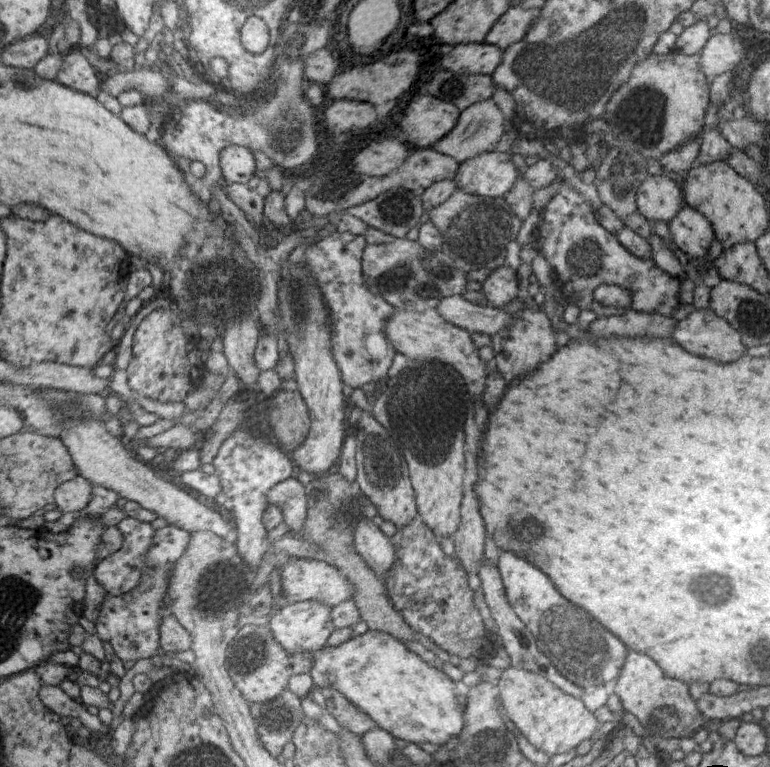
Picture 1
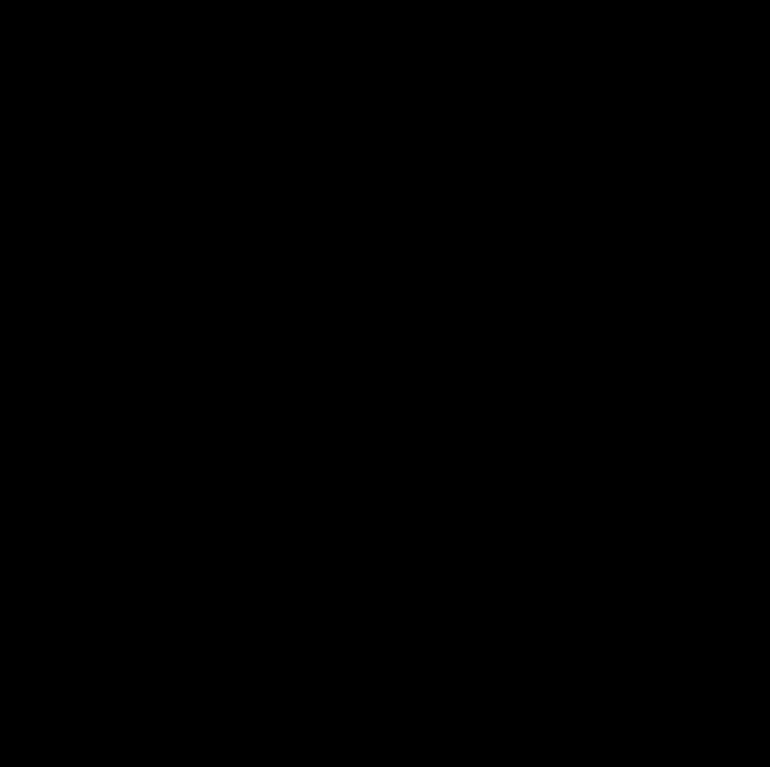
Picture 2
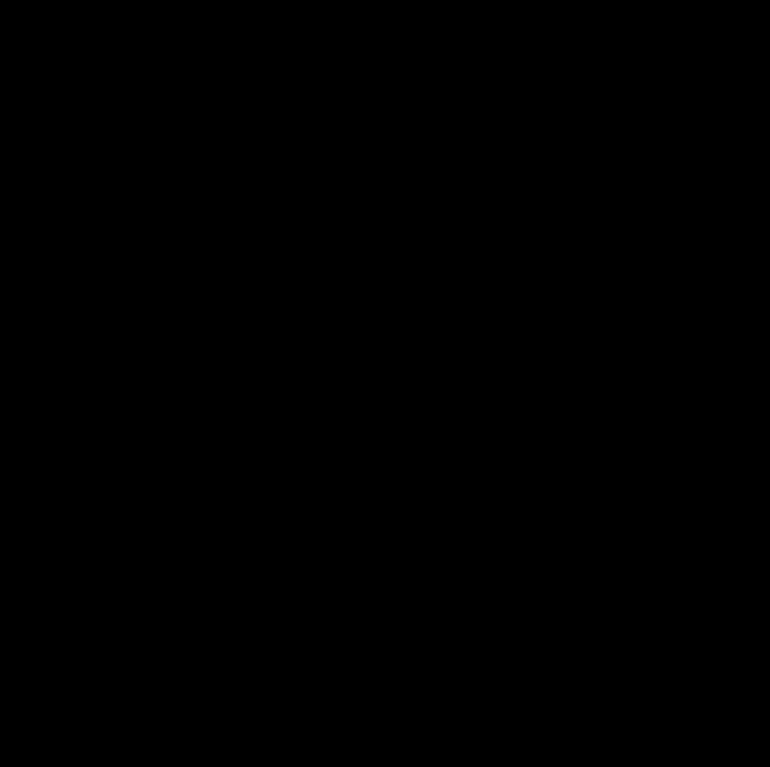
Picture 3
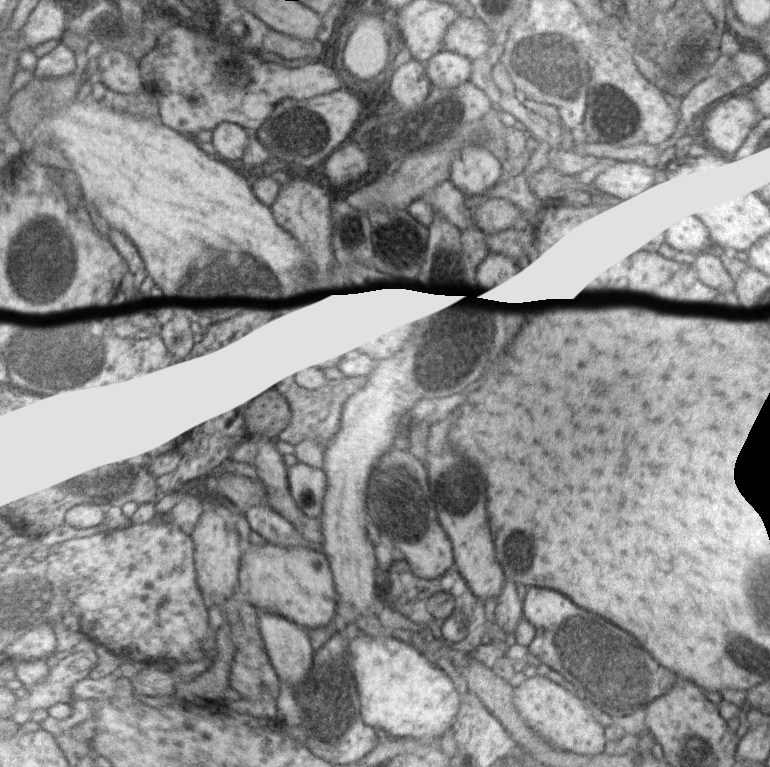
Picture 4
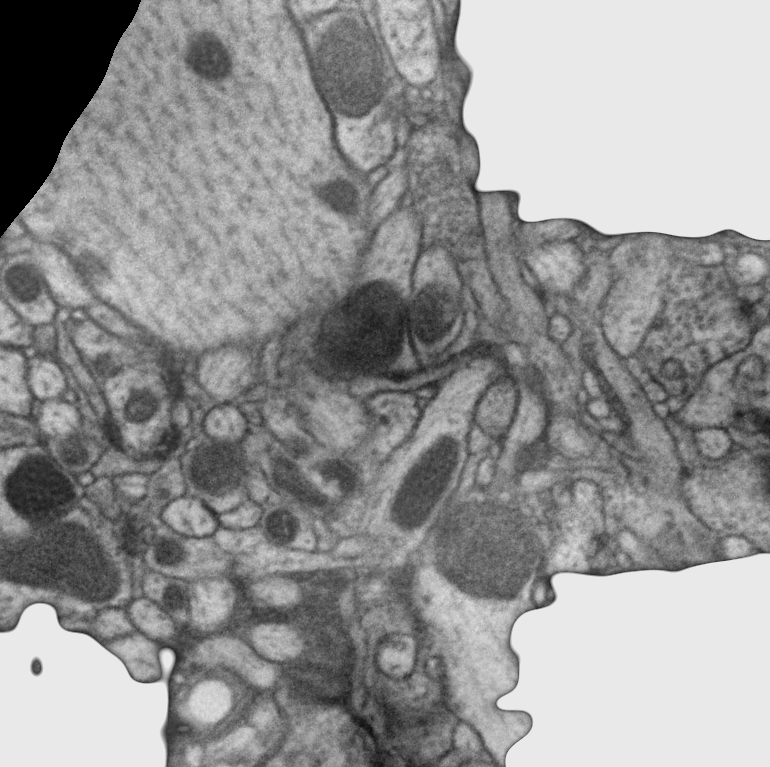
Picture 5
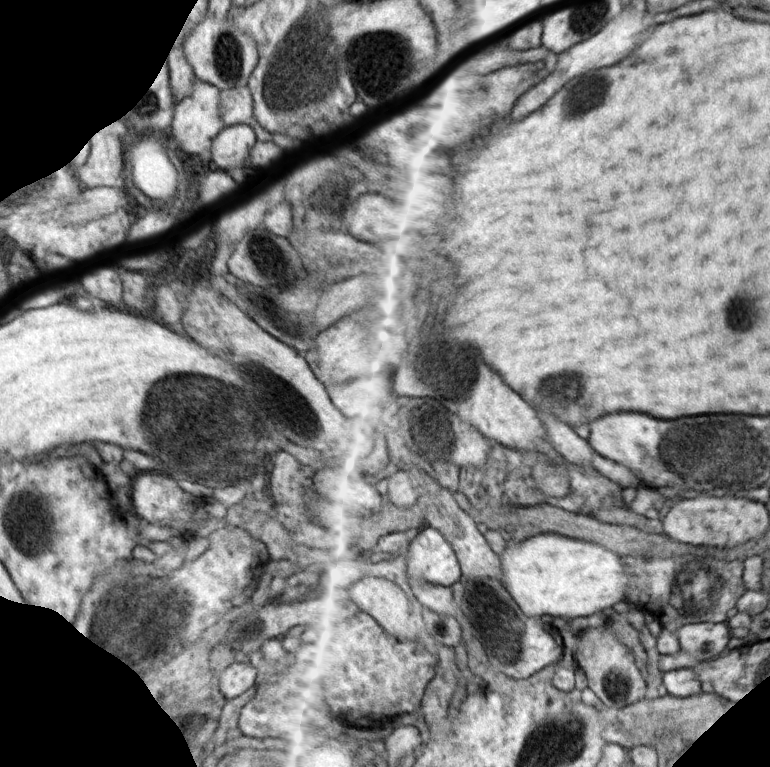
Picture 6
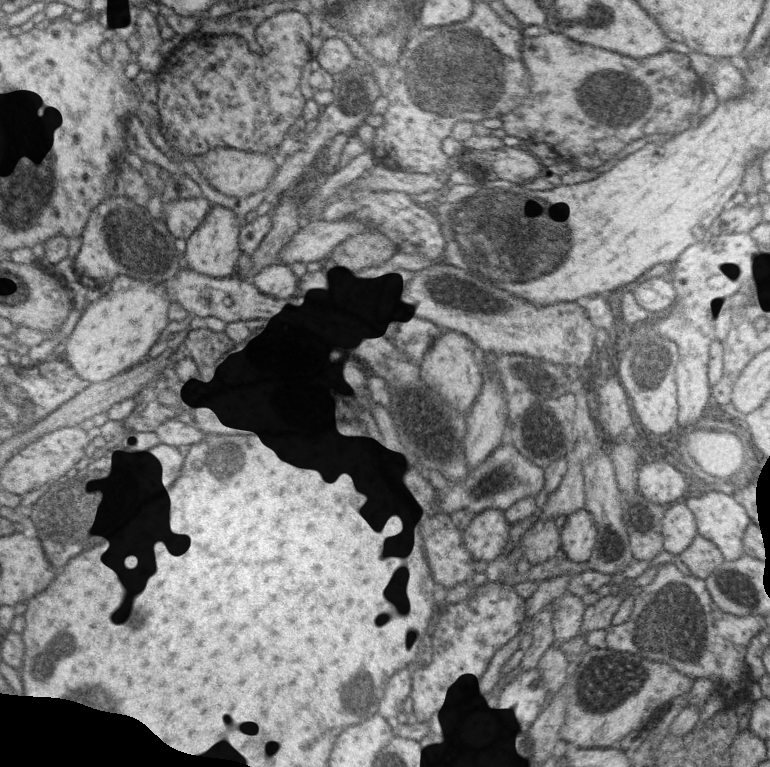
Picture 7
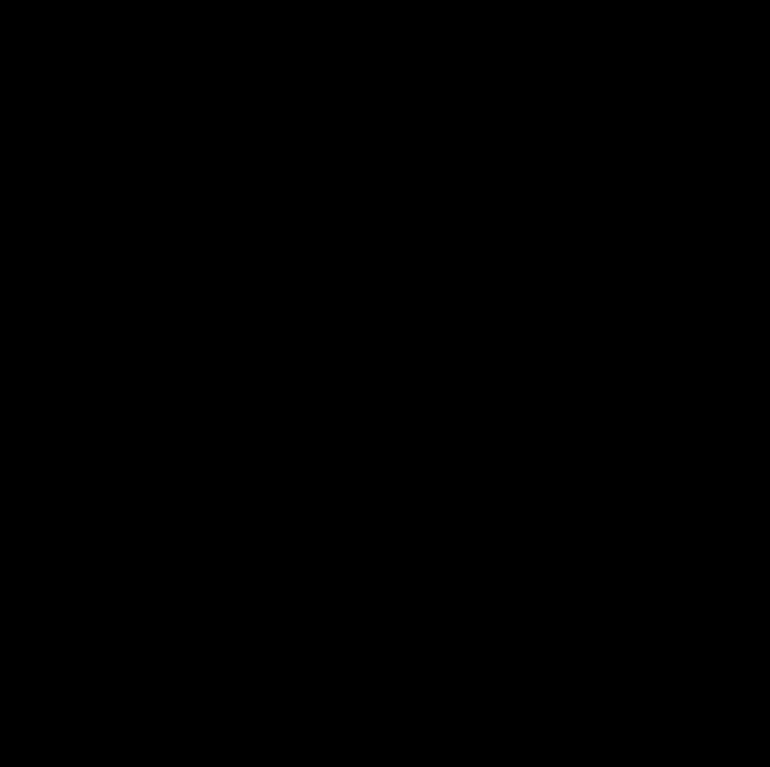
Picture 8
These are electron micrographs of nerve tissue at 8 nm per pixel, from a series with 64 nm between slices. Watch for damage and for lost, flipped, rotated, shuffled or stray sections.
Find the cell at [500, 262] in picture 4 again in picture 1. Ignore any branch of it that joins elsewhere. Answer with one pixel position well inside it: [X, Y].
[502, 287]

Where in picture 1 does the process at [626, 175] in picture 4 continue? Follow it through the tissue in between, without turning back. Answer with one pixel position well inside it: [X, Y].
[659, 199]

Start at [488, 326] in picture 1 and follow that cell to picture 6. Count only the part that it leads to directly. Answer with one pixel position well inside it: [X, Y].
[347, 297]

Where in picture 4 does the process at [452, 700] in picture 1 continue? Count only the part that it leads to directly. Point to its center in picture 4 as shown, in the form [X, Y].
[398, 690]

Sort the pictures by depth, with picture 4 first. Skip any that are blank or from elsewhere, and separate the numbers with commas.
4, 7, 6, 5, 1

